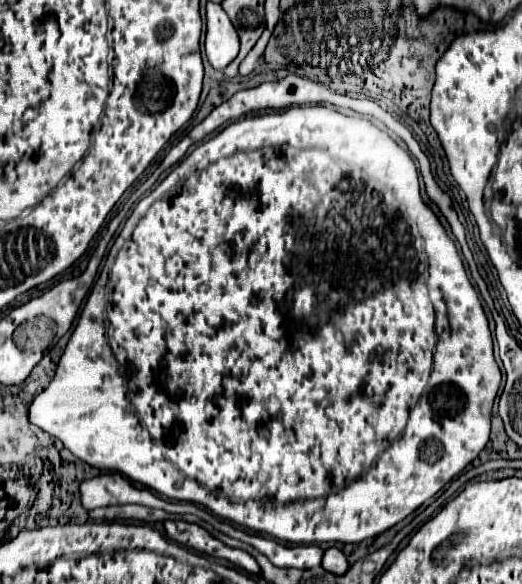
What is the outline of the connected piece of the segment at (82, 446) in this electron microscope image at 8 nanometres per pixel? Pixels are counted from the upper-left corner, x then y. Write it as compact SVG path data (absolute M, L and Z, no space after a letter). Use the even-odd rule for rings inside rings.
M328 88L328 92L332 96L328 102L270 108L274 112L232 122L210 140L200 142L190 156L135 205L80 312L76 328L60 356L54 380L30 406L30 422L58 438L82 462L98 470L116 470L168 498L194 502L233 524L294 544L356 544L382 534L430 500L486 446L492 404L502 379L492 354L486 312L468 280L456 244L446 234L434 210L420 196L420 178L412 160L416 156L382 120L370 116L368 104L378 104L378 108L392 114L396 120L401 116L402 124L408 118L406 112L386 98L360 98L353 92L340 93L332 88ZM336 218L342 218L342 222L338 222L340 246L336 246ZM298 268L312 268L312 286L304 282L302 270ZM434 288L440 292L446 306L448 330L444 334L436 326L438 318L432 302ZM384 440L390 442L388 448Z

